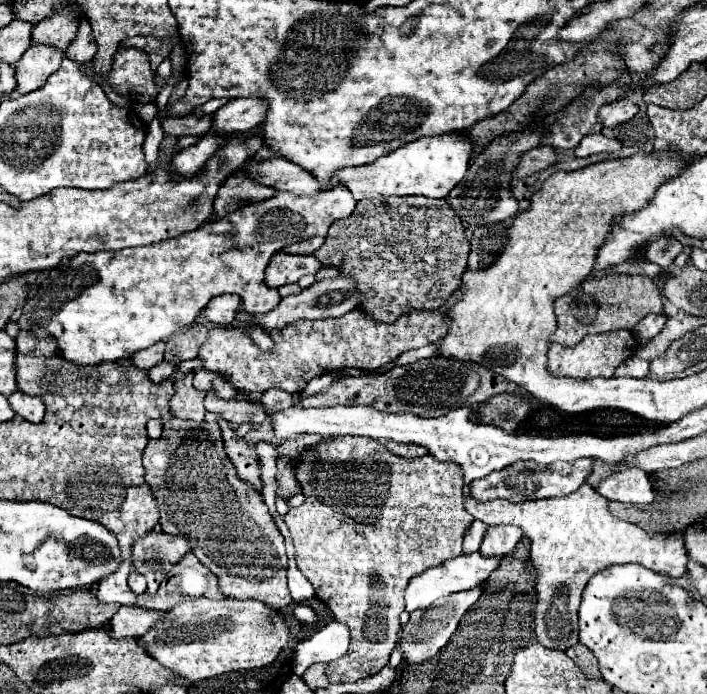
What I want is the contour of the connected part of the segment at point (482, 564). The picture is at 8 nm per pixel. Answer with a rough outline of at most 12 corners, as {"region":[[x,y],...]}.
{"region":[[460,554],[418,576],[408,612],[482,584],[502,556]]}

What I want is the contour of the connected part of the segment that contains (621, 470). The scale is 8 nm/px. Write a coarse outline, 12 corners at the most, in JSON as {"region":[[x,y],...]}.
{"region":[[616,466],[594,490],[606,500],[650,504],[646,470]]}

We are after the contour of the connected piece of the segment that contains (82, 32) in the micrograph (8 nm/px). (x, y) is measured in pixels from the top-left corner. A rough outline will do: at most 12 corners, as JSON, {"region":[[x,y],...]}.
{"region":[[82,22],[66,50],[74,62],[90,62],[96,42],[90,22]]}

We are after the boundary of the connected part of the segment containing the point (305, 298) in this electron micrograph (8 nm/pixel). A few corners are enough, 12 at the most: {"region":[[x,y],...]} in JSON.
{"region":[[324,278],[262,314],[242,312],[266,332],[296,320],[338,318],[358,306],[354,282]]}

